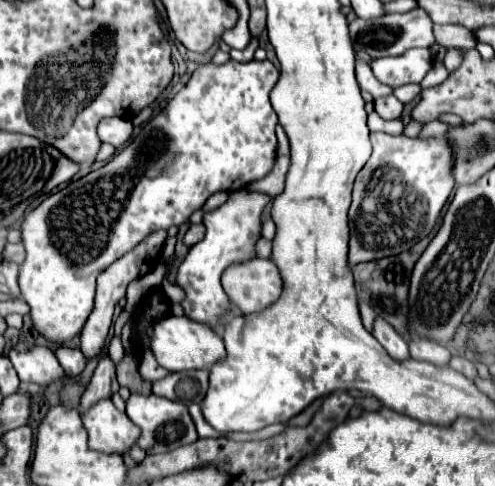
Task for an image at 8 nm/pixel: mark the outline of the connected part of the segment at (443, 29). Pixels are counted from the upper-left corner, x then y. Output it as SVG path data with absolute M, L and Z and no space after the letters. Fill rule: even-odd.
M436 25L434 27L436 43L442 47L460 47L460 49L474 49L476 37L472 31L468 31L462 25Z

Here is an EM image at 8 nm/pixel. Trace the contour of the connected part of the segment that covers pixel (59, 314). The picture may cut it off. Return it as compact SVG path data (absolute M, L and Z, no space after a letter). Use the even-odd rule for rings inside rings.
M268 59L200 65L162 113L150 119L124 151L24 215L22 243L26 247L26 261L20 265L20 293L30 305L34 329L46 341L66 343L82 331L94 309L96 277L148 237L148 233L182 225L216 191L236 191L270 173L276 159L274 127L278 125L278 117L268 95L278 75L278 69Z

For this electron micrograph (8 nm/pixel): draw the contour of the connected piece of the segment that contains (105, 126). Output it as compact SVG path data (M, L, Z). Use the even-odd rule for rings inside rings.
M106 117L98 125L98 135L100 135L102 143L122 147L132 135L132 123L122 117Z

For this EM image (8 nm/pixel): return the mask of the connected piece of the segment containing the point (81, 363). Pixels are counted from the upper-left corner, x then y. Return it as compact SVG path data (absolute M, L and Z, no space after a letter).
M58 347L56 357L58 357L58 361L60 361L60 365L62 365L62 369L66 371L68 377L78 377L86 367L86 357L80 349Z

